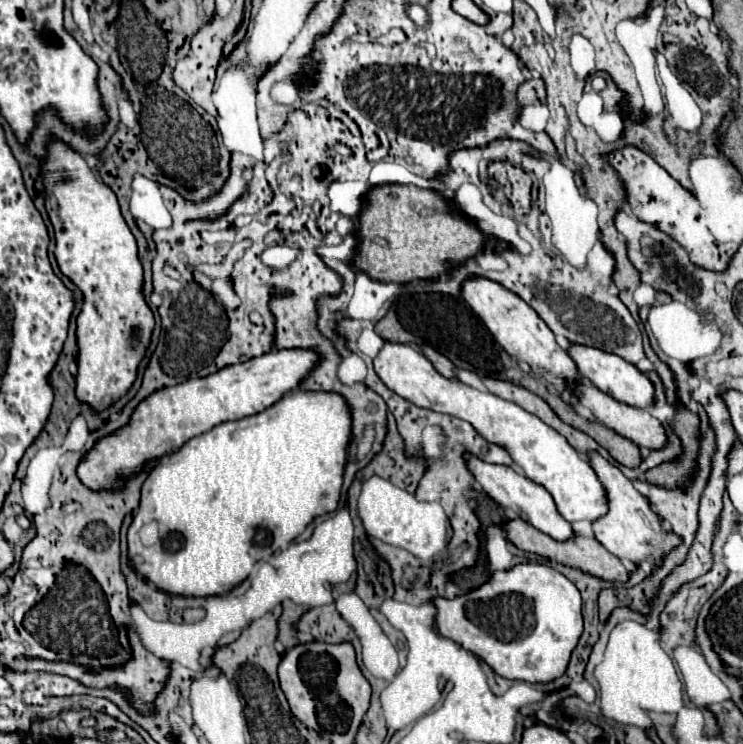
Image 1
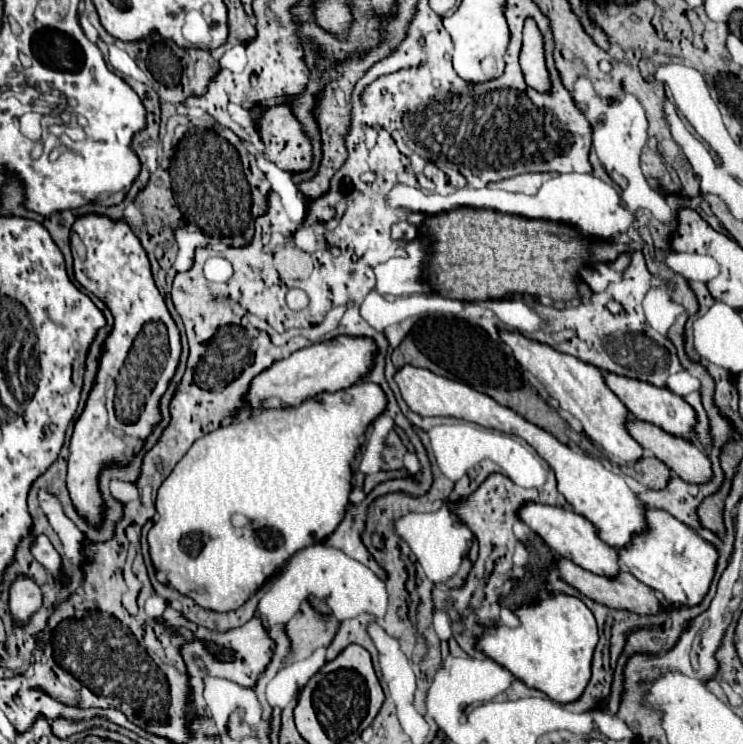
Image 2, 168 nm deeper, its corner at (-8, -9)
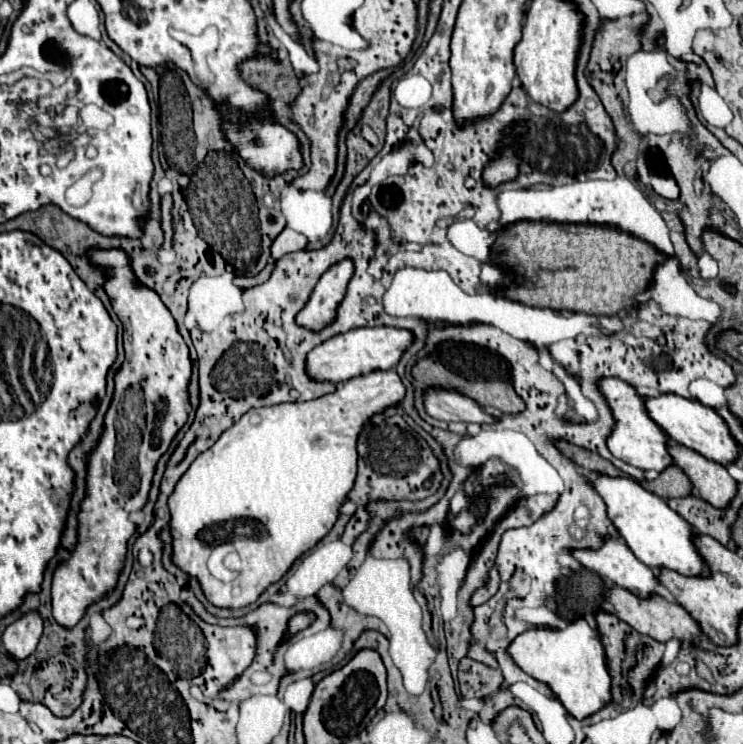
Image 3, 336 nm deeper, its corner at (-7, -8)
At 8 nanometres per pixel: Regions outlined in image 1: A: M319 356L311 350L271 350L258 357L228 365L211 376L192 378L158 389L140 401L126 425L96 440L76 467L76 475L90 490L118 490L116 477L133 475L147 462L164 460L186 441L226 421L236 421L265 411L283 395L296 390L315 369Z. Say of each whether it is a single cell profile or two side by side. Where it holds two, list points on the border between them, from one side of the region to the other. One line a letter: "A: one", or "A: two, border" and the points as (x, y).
A: one

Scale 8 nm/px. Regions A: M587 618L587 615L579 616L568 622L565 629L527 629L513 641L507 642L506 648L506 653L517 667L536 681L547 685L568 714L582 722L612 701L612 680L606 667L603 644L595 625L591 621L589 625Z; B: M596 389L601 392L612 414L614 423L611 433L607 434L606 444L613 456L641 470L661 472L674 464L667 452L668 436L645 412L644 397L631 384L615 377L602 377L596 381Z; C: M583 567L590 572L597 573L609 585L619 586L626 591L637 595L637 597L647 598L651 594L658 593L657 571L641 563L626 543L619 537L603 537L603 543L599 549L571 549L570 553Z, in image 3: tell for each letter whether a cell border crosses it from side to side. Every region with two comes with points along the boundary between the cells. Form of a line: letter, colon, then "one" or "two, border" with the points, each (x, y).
A: one
B: one
C: one

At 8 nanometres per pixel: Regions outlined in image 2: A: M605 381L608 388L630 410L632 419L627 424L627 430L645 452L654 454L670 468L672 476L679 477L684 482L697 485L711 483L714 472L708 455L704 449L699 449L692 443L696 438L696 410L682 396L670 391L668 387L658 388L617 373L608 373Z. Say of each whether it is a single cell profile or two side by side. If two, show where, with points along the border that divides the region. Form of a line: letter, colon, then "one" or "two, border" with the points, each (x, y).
A: two, border (632, 418), (653, 423), (665, 431), (691, 442)

